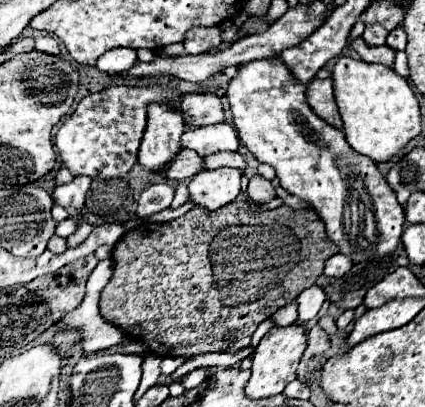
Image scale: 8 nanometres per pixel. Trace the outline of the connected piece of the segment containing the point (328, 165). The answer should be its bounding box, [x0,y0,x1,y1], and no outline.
[227,57,405,263]

